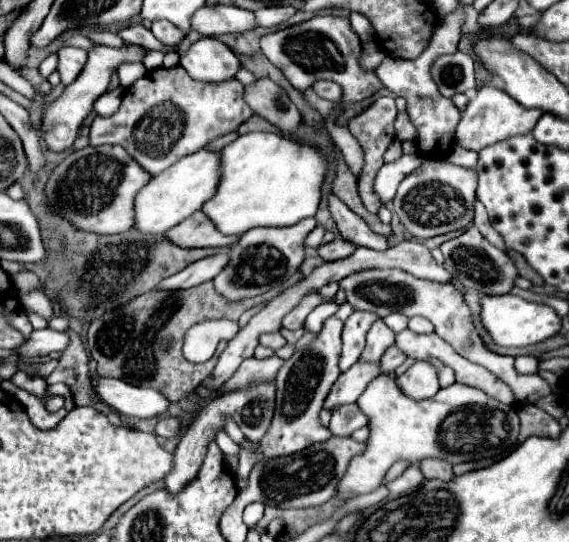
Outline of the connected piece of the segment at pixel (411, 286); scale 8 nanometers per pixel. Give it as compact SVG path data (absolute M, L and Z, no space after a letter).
M371 269L371 271L361 271L361 273L353 273L349 277L345 277L343 281L339 281L339 287L343 287L347 291L347 301L361 311L373 311L379 317L387 317L389 313L403 313L407 317L425 317L433 323L435 333L445 339L461 357L469 359L471 363L477 363L485 369L489 369L493 375L499 375L499 379L507 381L507 385L513 389L517 405L527 405L527 403L535 403L537 399L551 395L551 387L549 383L535 375L521 375L515 371L513 357L507 355L497 355L493 351L489 351L479 335L479 331L473 325L473 317L471 317L471 309L463 299L463 293L455 287L455 285L439 285L439 283L431 283L431 281L423 281L419 277L407 275L405 271L395 271L395 269Z

